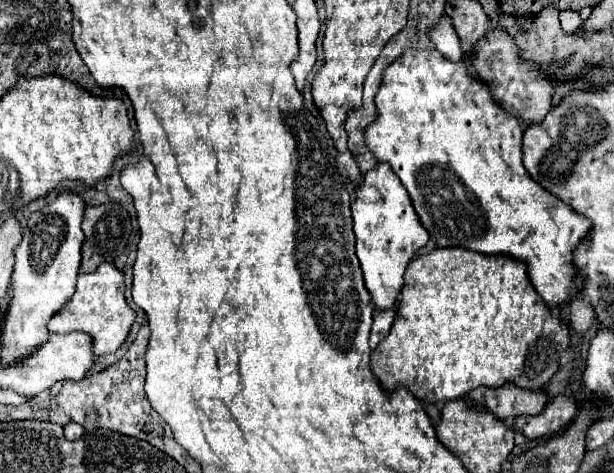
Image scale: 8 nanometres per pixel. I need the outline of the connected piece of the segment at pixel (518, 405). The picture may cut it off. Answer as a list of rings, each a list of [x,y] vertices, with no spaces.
[[[504,383],[502,387],[478,387],[468,397],[484,403],[488,411],[492,411],[502,421],[506,421],[508,417],[540,413],[548,403],[544,389],[528,391],[516,387],[514,383]]]

